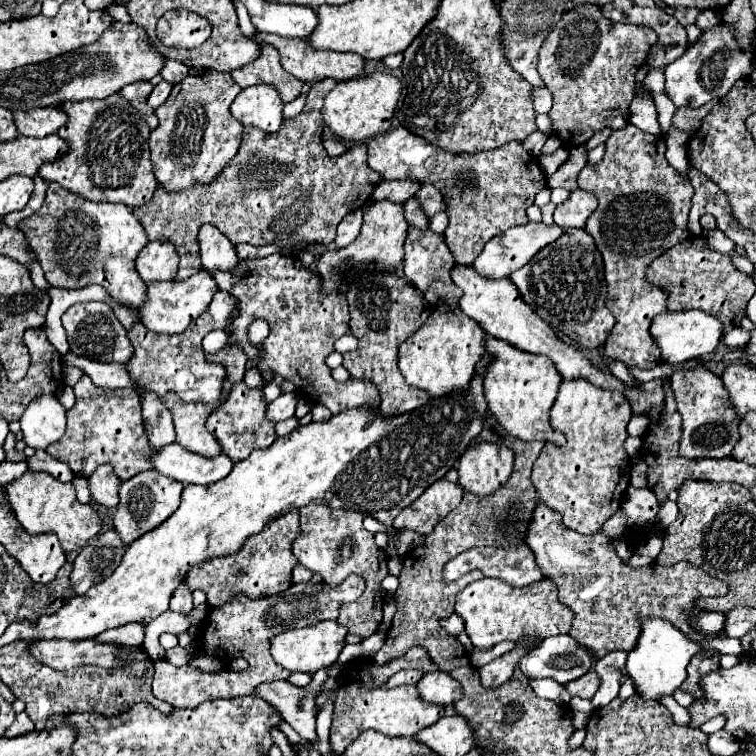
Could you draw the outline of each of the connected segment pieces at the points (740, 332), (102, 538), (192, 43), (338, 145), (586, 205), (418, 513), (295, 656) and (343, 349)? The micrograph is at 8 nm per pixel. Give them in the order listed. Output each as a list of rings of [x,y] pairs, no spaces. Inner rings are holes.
[[[739,326],[727,333],[723,337],[723,342],[728,347],[742,348],[749,343],[750,339],[750,333]]]
[[[107,531],[91,539],[73,561],[69,583],[75,595],[85,595],[93,585],[111,577],[123,553],[125,545],[115,531]]]
[[[167,11],[157,25],[157,37],[167,47],[191,49],[205,43],[207,33],[211,33],[211,25],[207,19],[185,11]]]
[[[337,139],[323,141],[323,147],[325,147],[325,151],[327,151],[329,157],[337,157],[337,155],[341,155],[341,153],[347,151],[347,147],[345,147],[341,141],[337,141]]]
[[[575,189],[565,203],[557,205],[557,209],[553,213],[555,225],[565,227],[565,229],[585,227],[585,221],[595,211],[595,207],[597,207],[597,199],[593,193],[587,193],[583,189]]]
[[[439,479],[437,483],[429,485],[417,501],[405,507],[395,517],[393,525],[397,529],[409,529],[421,535],[429,535],[435,523],[461,503],[461,497],[463,489],[459,487],[459,483],[449,483],[445,479]]]
[[[321,621],[313,627],[305,629],[291,629],[281,635],[275,635],[271,639],[271,657],[277,665],[281,665],[287,671],[301,671],[301,673],[315,673],[321,667],[327,667],[337,661],[343,645],[345,645],[345,635],[347,629],[337,625],[335,621]]]
[[[351,333],[343,335],[335,343],[335,351],[339,351],[339,353],[347,353],[347,351],[353,351],[353,349],[357,349],[357,337],[353,337]]]

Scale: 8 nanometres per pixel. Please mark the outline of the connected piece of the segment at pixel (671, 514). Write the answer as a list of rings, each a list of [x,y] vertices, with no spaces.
[[[667,501],[661,509],[659,509],[659,513],[657,513],[657,525],[661,527],[661,529],[667,529],[675,519],[677,519],[677,503],[675,501]]]

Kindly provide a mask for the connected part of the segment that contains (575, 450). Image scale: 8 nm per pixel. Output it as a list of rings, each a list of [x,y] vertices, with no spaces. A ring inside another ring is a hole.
[[[585,379],[561,383],[559,395],[551,407],[551,427],[555,431],[561,431],[567,437],[567,443],[563,447],[553,443],[545,445],[539,459],[533,465],[531,479],[539,493],[539,501],[557,511],[563,517],[565,527],[583,535],[593,535],[599,533],[605,521],[619,511],[625,487],[629,485],[629,455],[623,449],[629,421],[631,421],[631,407],[621,393],[599,389]]]

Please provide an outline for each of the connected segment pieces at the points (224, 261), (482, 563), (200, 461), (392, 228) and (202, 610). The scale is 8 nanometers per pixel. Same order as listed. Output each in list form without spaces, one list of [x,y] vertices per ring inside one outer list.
[[[211,223],[201,225],[197,239],[201,245],[201,265],[205,269],[229,271],[229,267],[235,267],[239,263],[233,243],[215,225]]]
[[[473,547],[473,549],[467,549],[463,553],[459,553],[455,559],[451,559],[445,569],[443,569],[443,583],[451,583],[459,577],[465,575],[465,571],[469,571],[469,567],[473,569],[481,569],[487,577],[499,578],[505,582],[515,585],[515,587],[525,587],[525,585],[531,585],[539,579],[543,579],[541,575],[541,569],[537,567],[535,563],[535,557],[533,557],[533,551],[529,551],[529,547],[517,547],[517,549],[495,549],[495,547]]]
[[[179,443],[153,449],[153,455],[147,457],[153,463],[153,469],[165,477],[177,479],[185,485],[189,483],[215,483],[227,477],[233,469],[233,461],[227,455],[217,455],[215,459],[205,459],[181,447]]]
[[[391,201],[371,203],[369,211],[365,211],[363,215],[363,227],[361,227],[359,237],[349,247],[339,249],[339,251],[327,251],[319,257],[317,275],[323,279],[325,295],[333,291],[341,291],[345,273],[359,265],[375,263],[375,265],[383,265],[385,271],[395,271],[395,267],[401,265],[403,261],[403,241],[407,235],[407,227],[409,225],[405,223],[401,203],[391,203]]]
[[[202,604],[193,608],[189,615],[167,610],[149,624],[144,625],[145,636],[142,646],[150,659],[155,661],[164,657],[164,650],[158,650],[158,638],[162,633],[170,631],[180,634],[195,624],[201,624],[208,614],[208,609],[208,605],[206,607],[206,604]]]

